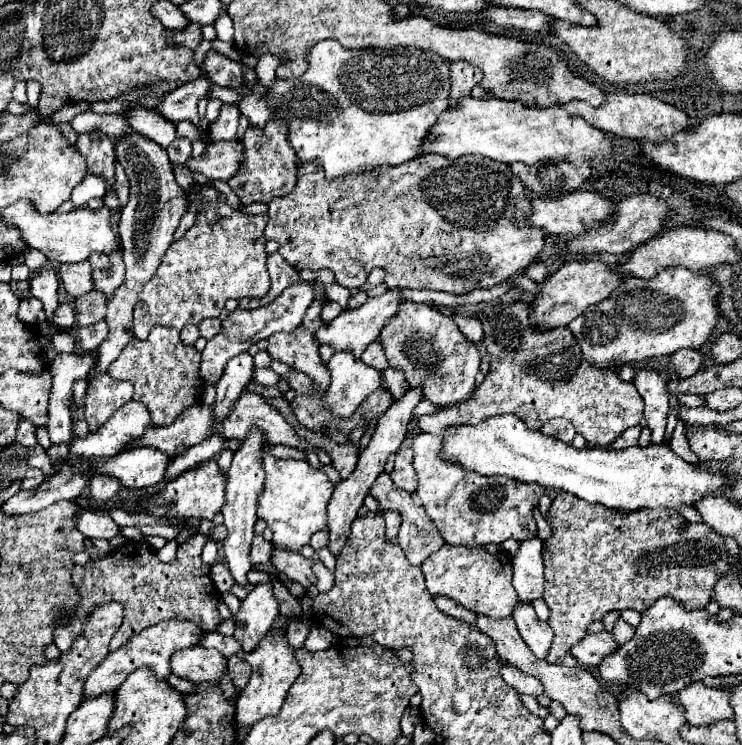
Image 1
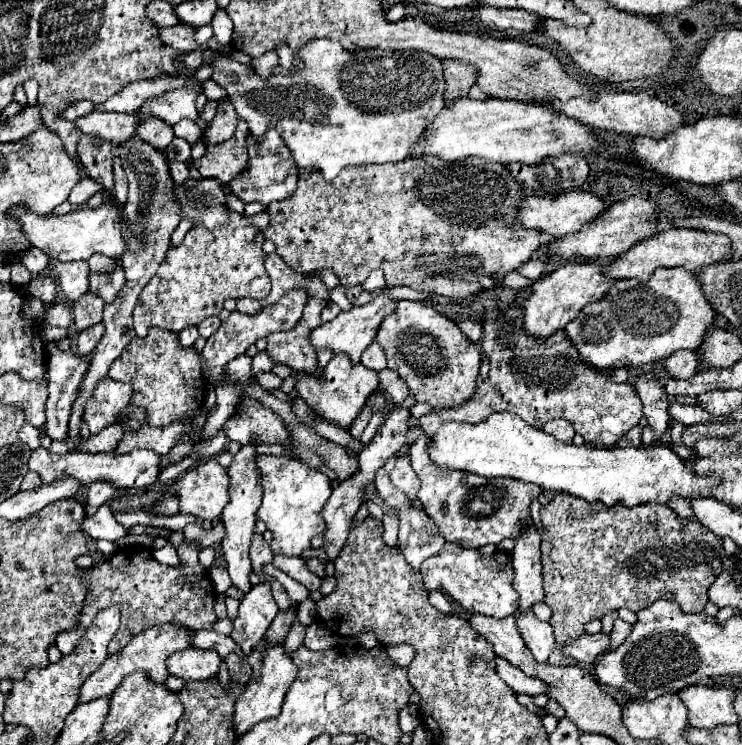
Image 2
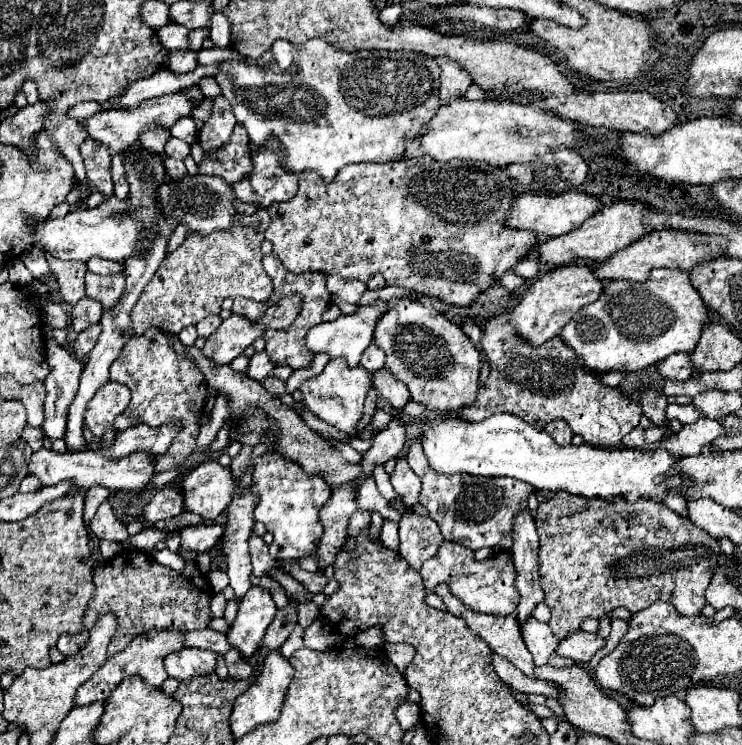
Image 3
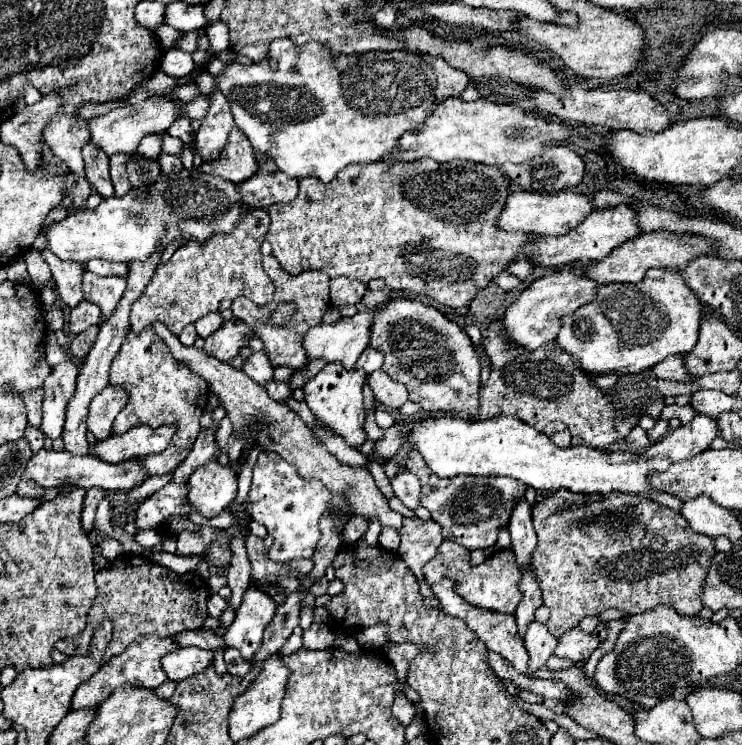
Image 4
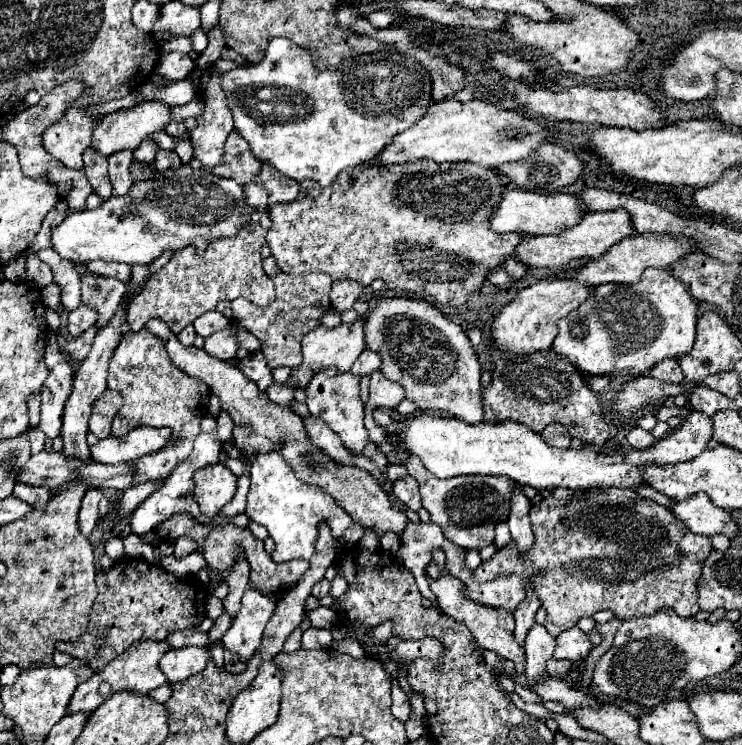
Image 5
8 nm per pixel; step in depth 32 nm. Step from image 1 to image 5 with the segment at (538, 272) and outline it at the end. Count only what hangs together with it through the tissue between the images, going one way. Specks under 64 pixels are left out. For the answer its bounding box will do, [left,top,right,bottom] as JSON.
[503,257,528,279]

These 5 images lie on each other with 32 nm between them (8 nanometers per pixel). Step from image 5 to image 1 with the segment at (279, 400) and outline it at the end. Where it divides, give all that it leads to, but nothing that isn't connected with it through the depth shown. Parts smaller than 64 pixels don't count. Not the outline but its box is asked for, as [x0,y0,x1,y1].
[254,368,280,388]

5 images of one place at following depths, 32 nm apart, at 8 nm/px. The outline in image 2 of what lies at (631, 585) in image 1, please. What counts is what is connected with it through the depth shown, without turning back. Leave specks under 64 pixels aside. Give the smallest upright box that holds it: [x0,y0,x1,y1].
[540,492,726,666]

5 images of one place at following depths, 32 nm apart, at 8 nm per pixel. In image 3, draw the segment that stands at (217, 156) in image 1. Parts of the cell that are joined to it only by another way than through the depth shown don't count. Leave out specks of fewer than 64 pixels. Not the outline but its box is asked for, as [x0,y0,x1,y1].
[198,126,252,184]

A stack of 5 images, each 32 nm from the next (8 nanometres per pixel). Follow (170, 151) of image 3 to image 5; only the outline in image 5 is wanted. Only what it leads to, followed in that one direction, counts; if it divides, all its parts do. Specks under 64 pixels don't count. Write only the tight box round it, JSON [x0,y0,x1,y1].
[146,132,174,150]

